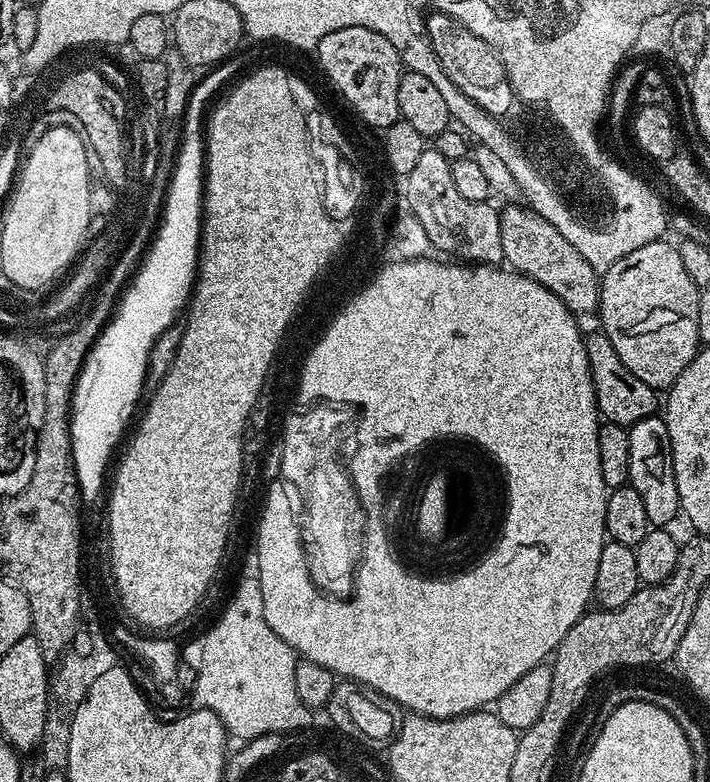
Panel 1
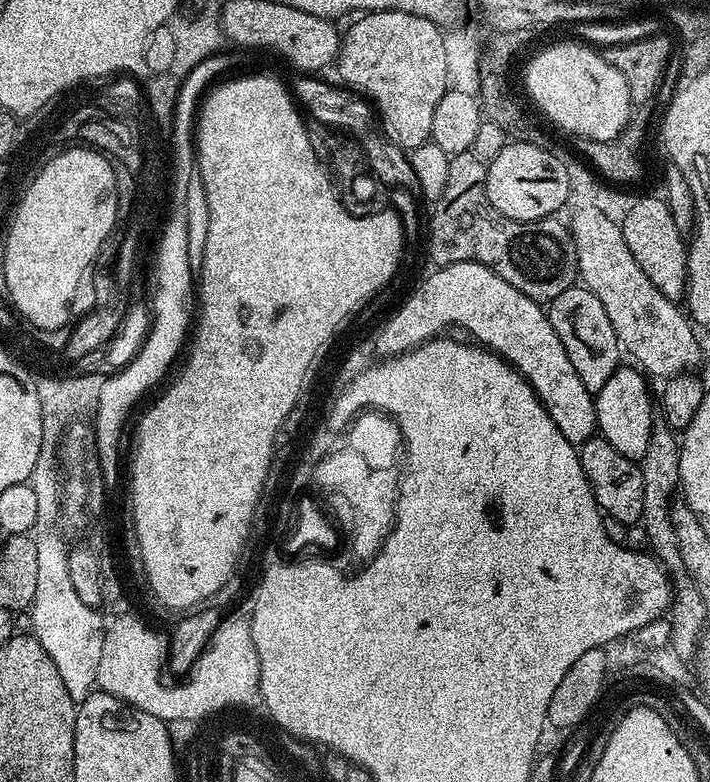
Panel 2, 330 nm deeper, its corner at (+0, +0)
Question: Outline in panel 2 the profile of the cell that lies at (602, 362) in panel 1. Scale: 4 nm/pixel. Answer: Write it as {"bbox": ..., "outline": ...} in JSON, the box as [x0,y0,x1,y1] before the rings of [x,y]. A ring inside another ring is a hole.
{"bbox":[546,286,622,394],"outline":[[[573,286],[562,290],[558,298],[549,300],[546,311],[550,326],[554,326],[554,334],[558,334],[582,386],[586,386],[586,390],[594,394],[600,392],[610,379],[610,374],[614,374],[622,364],[622,349],[602,302],[598,302],[598,298],[589,288]]]}

